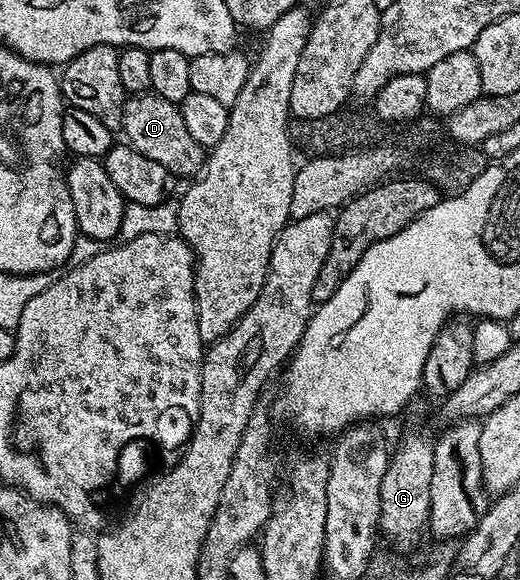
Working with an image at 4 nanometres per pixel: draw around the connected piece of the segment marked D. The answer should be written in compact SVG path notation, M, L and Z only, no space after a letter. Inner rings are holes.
M153 91L136 93L125 98L122 107L122 128L126 133L125 140L140 155L148 155L160 167L167 169L175 178L193 178L202 172L202 164L206 161L207 150L202 148L188 131L184 123L184 115L179 106L173 105L168 99L160 99Z

